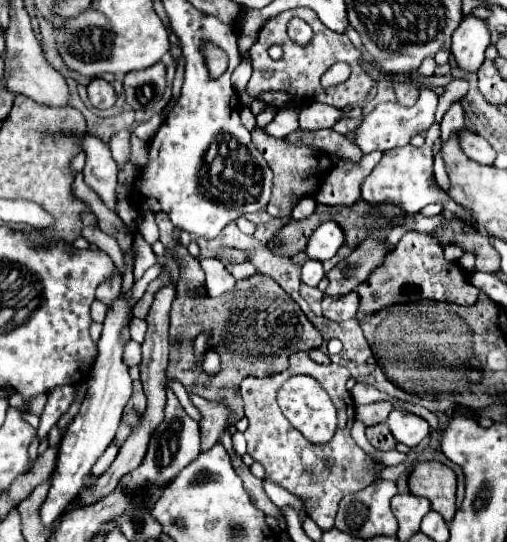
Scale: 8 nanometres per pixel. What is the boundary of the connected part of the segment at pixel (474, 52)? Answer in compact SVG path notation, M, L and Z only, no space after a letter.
M465 16L457 30L453 32L451 52L457 58L457 64L469 72L479 70L483 64L485 48L491 44L489 24L477 16Z

